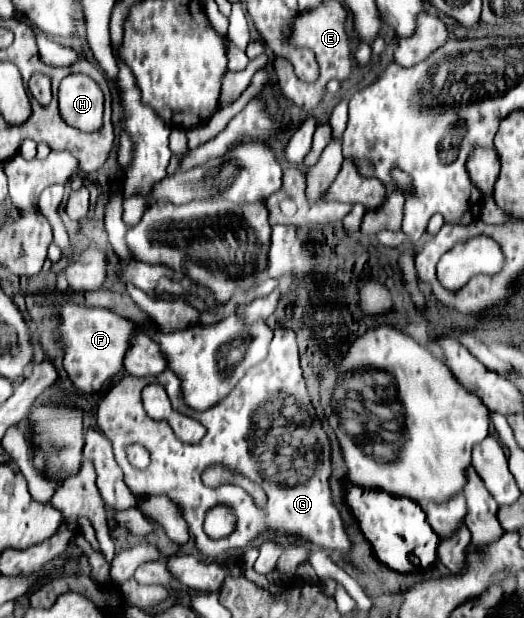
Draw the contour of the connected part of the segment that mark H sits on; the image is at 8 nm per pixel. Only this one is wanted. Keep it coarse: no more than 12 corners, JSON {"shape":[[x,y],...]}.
{"shape":[[85,74],[59,84],[59,112],[81,132],[101,130],[104,97]]}

